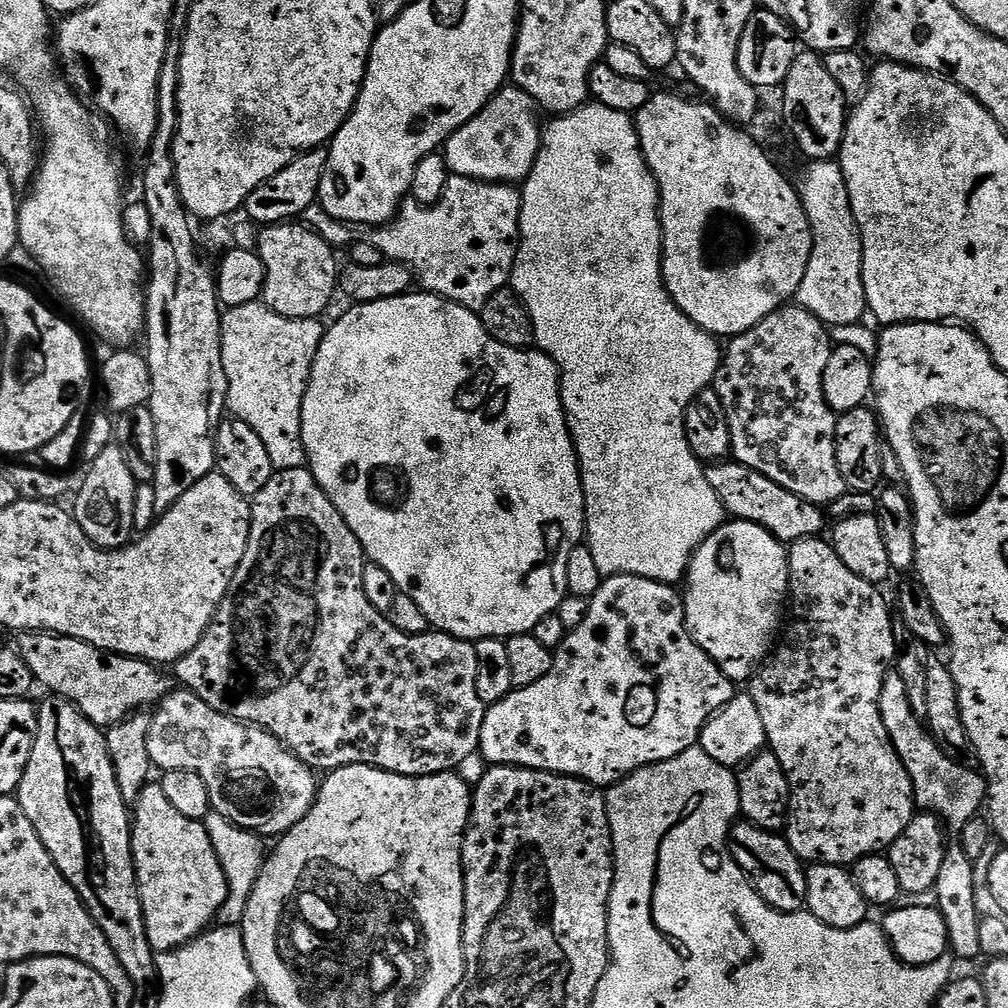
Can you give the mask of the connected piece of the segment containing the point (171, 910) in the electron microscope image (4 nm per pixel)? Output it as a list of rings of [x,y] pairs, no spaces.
[[[150,782],[144,787],[131,822],[132,861],[136,864],[146,934],[155,952],[172,952],[190,943],[217,919],[227,898],[227,876],[205,821],[178,814],[159,783]]]

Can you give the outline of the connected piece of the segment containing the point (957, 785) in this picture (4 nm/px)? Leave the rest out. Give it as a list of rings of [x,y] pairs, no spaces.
[[[890,670],[882,682],[880,713],[882,726],[886,726],[886,734],[890,734],[894,750],[898,758],[902,758],[902,766],[906,766],[908,777],[912,780],[915,807],[940,817],[949,833],[959,834],[966,822],[974,819],[985,807],[986,781],[983,775],[979,771],[971,772],[967,763],[950,759],[938,747],[921,717],[916,716],[914,710],[910,710],[902,678],[894,670]]]

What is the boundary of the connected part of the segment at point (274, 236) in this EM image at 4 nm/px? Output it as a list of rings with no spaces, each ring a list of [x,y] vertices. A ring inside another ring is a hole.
[[[285,222],[265,227],[260,236],[258,251],[262,258],[262,266],[266,266],[266,282],[262,303],[270,310],[282,314],[291,320],[315,320],[323,317],[332,295],[338,292],[338,267],[332,248],[316,232],[303,228],[300,222]]]

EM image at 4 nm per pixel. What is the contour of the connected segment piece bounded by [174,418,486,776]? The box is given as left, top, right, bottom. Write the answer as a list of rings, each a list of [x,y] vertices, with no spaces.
[[[235,418],[221,419],[220,427],[216,429],[215,471],[224,476],[226,482],[234,486],[234,490],[251,498],[252,529],[246,554],[242,554],[242,562],[210,626],[202,634],[198,646],[194,646],[190,654],[177,660],[174,665],[177,678],[184,683],[181,685],[198,698],[202,698],[202,702],[206,702],[210,710],[218,710],[218,714],[226,714],[226,718],[234,718],[241,724],[265,728],[274,738],[278,738],[278,742],[285,744],[307,768],[319,770],[324,774],[351,764],[365,764],[403,776],[433,776],[439,772],[456,770],[460,763],[479,749],[486,711],[482,698],[478,698],[478,654],[475,643],[435,630],[417,636],[394,630],[387,615],[374,610],[374,606],[370,606],[370,598],[366,598],[366,590],[362,590],[362,570],[366,563],[363,546],[358,542],[354,530],[346,526],[342,514],[338,514],[334,502],[330,502],[322,486],[318,486],[311,468],[305,466],[298,470],[274,471],[270,453],[266,446],[262,446],[262,438],[258,438],[258,434],[254,434],[254,430],[246,426],[246,422]]]

